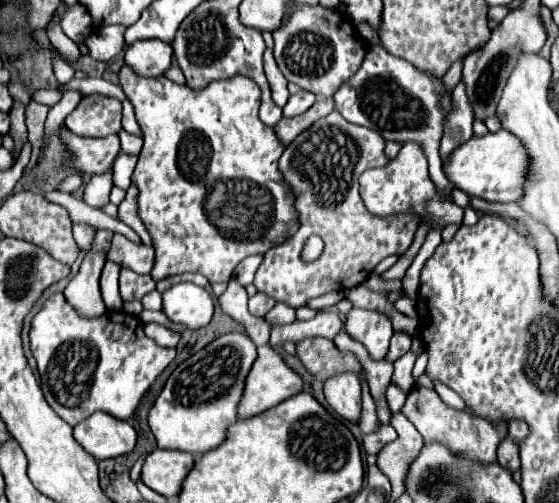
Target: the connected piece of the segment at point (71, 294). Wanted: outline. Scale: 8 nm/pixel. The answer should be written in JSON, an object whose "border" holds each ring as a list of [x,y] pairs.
{"border":[[[95,230],[91,250],[85,254],[79,272],[71,278],[67,288],[63,290],[69,304],[73,304],[83,316],[101,316],[105,312],[105,304],[99,292],[99,276],[105,264],[105,256],[111,244],[113,232]]]}

